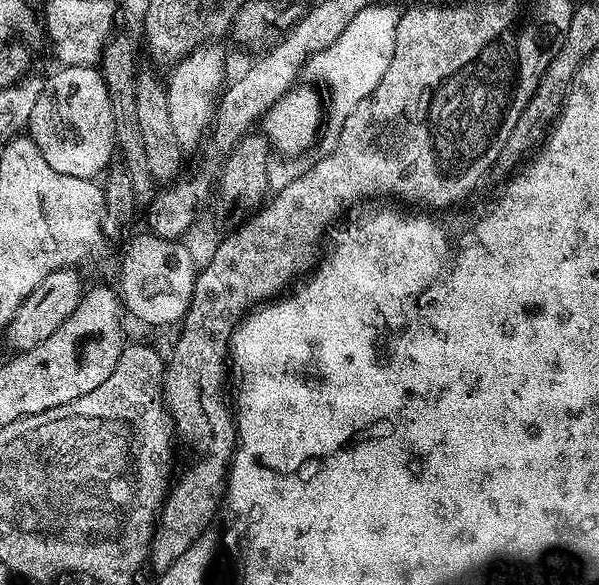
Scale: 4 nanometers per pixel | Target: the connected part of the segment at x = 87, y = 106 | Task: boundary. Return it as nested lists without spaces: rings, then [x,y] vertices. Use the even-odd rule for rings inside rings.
[[[65,66],[60,70],[62,72],[46,79],[43,94],[39,94],[35,110],[31,110],[27,132],[35,146],[39,146],[43,158],[47,158],[47,166],[51,166],[51,170],[71,174],[74,181],[79,178],[91,180],[100,177],[114,159],[115,118],[111,98],[96,67]]]

